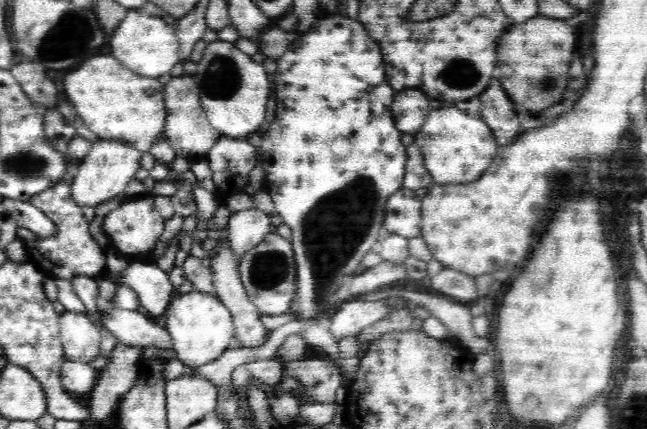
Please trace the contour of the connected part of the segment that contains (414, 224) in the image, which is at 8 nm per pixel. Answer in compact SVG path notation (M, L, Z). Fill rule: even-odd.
M400 188L398 192L390 194L386 202L386 216L377 242L390 233L409 239L421 236L421 218L421 201L417 199L414 190Z

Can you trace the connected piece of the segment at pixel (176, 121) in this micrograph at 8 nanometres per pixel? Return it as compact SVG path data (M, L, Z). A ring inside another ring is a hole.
M187 74L172 77L170 82L164 85L164 106L166 116L163 136L176 151L177 156L192 161L206 159L212 146L218 142L218 138L223 134L208 122L194 77Z

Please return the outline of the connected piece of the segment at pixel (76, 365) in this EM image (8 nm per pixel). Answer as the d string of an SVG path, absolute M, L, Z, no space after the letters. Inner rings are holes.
M65 360L61 370L62 386L69 393L89 393L97 383L99 370L88 365L88 363Z

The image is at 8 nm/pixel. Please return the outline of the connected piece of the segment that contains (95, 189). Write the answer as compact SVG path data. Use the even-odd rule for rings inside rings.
M101 139L91 146L90 152L75 165L71 186L72 197L76 204L96 207L112 197L122 194L124 188L140 170L142 151L122 141Z

